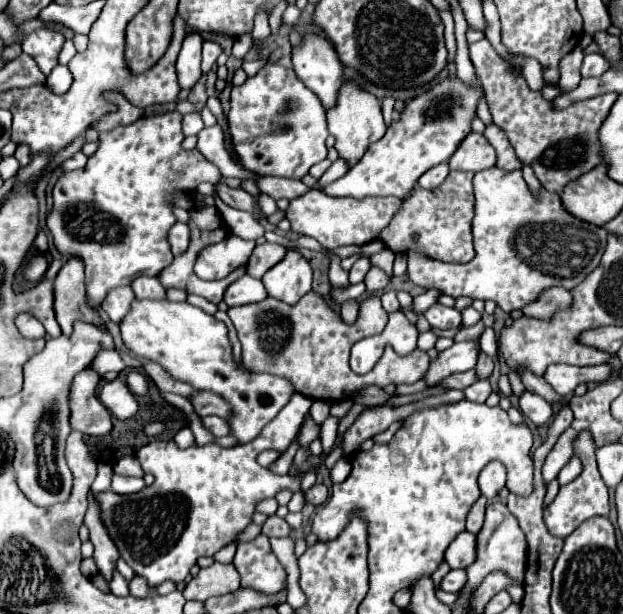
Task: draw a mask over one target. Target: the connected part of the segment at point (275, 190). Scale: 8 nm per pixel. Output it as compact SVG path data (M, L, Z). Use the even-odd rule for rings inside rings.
M263 177L257 181L259 183L259 189L267 195L271 195L273 199L295 199L303 193L309 191L307 185L303 185L301 181L295 181L295 179L281 179L281 177Z

